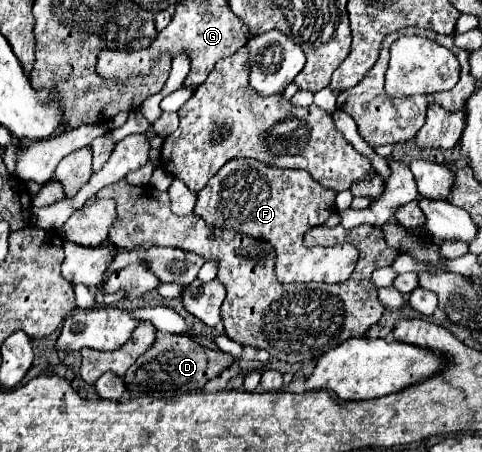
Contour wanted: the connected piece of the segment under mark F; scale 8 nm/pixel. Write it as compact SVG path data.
M237 158L229 160L209 182L207 186L197 194L197 204L195 204L195 214L207 222L207 226L227 226L235 232L243 232L261 240L271 242L275 248L275 274L279 282L291 284L291 282L345 282L351 272L355 270L359 252L351 243L342 243L331 247L303 246L303 232L311 226L325 224L325 220L335 212L335 192L323 188L317 184L309 172L305 170L283 170L283 168L273 168L265 166L263 162L251 160L251 158Z

